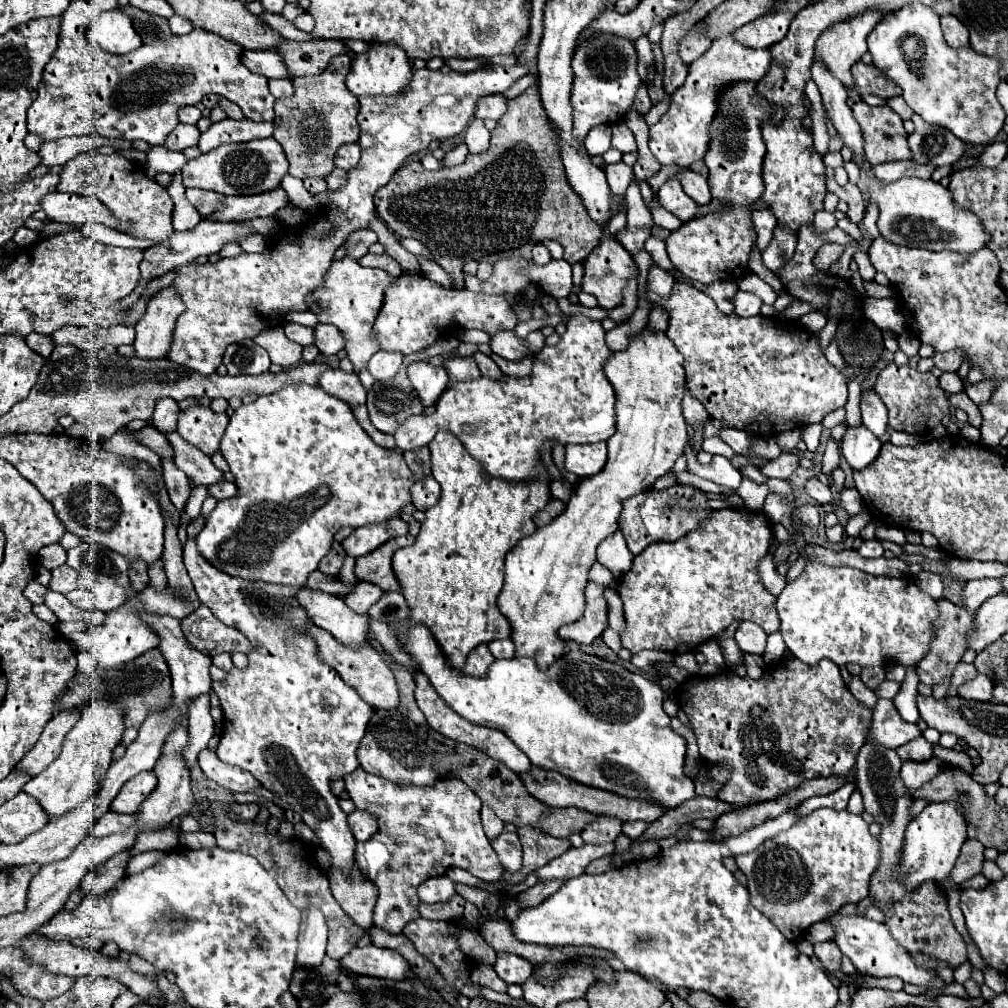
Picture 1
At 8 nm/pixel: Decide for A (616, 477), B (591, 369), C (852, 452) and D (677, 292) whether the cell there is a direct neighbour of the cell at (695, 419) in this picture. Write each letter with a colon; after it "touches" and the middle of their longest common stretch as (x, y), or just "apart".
A: touches (681, 405)
B: apart
C: apart
D: touches (697, 400)

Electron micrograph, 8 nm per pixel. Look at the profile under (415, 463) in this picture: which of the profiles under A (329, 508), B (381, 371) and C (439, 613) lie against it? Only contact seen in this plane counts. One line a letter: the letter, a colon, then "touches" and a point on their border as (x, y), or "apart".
A: touches (407, 465)
B: apart
C: touches (430, 458)

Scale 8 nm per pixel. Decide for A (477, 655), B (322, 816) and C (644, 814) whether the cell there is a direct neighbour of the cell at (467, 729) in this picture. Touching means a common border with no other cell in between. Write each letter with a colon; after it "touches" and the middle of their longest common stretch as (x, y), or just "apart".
A: apart
B: apart
C: touches (525, 770)

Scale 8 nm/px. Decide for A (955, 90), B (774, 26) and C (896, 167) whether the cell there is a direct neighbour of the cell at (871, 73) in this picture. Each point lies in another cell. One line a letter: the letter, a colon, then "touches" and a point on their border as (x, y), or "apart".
A: touches (889, 77)
B: apart
C: apart

